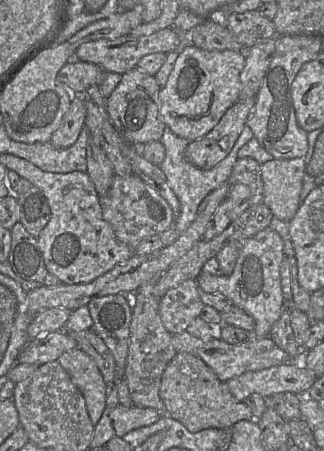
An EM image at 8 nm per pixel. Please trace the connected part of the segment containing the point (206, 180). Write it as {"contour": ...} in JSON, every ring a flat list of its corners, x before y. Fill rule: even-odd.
{"contour":[[245,124,230,153,212,168,204,170,197,168,186,159,185,150,189,141,177,136,168,126,165,126,160,140,165,148,165,157,159,167,165,174,168,185,173,190,180,203,180,213,177,215,174,222,174,226,179,233,184,232,194,221,200,202,214,189,229,181,233,165,238,159,237,154,239,149,250,141,252,137,254,137,253,131]]}

